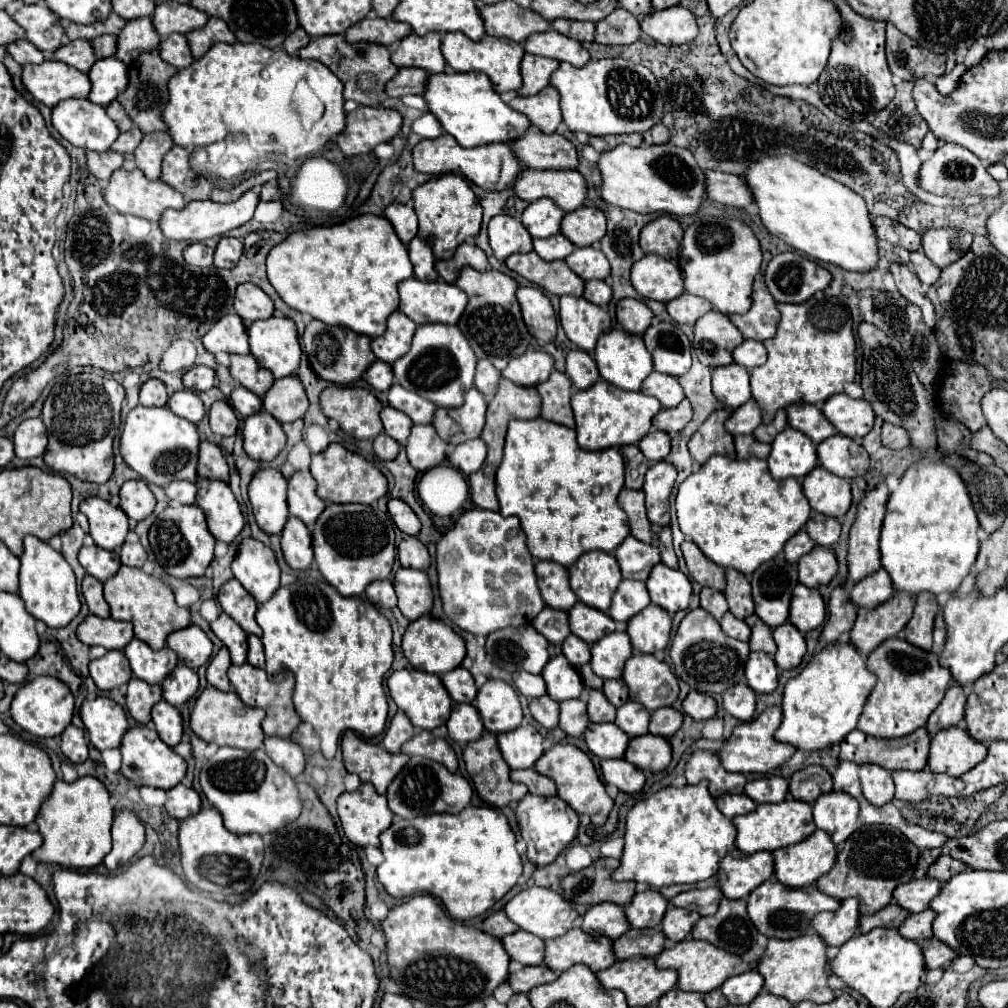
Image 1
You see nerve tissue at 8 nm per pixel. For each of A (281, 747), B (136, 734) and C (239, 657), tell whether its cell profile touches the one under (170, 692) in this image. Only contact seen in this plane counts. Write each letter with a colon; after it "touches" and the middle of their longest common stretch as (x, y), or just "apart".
A: apart
B: apart
C: apart

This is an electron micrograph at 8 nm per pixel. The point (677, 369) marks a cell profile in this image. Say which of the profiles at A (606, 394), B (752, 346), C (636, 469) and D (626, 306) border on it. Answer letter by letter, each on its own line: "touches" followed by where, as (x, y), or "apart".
A: apart
B: apart
C: apart
D: touches (649, 326)

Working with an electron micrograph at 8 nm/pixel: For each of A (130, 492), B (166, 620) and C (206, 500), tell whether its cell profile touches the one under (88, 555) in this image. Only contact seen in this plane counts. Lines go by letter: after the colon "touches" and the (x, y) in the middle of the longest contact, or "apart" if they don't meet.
A: apart
B: touches (112, 575)
C: apart

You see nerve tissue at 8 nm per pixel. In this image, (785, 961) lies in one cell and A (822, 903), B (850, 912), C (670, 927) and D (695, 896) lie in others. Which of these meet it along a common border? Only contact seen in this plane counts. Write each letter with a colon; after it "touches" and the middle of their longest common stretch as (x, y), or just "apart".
A: touches (790, 938)
B: touches (819, 938)
C: apart
D: apart

